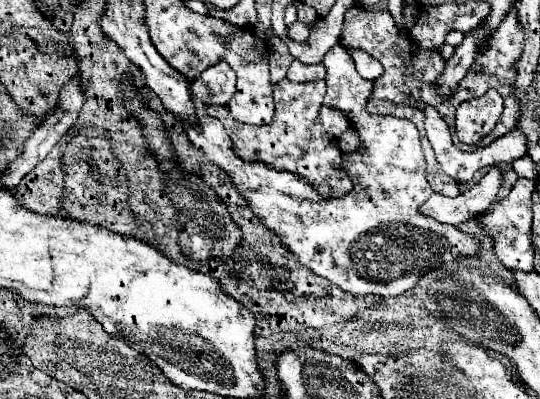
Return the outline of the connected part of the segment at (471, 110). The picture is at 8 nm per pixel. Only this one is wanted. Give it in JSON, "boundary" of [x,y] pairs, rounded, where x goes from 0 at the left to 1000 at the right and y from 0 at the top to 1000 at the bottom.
{"boundary":[[[920,226],[898,231],[898,241],[883,251],[857,256],[846,271],[846,341],[861,361],[883,361],[898,346],[920,311],[931,281],[931,246]]]}

